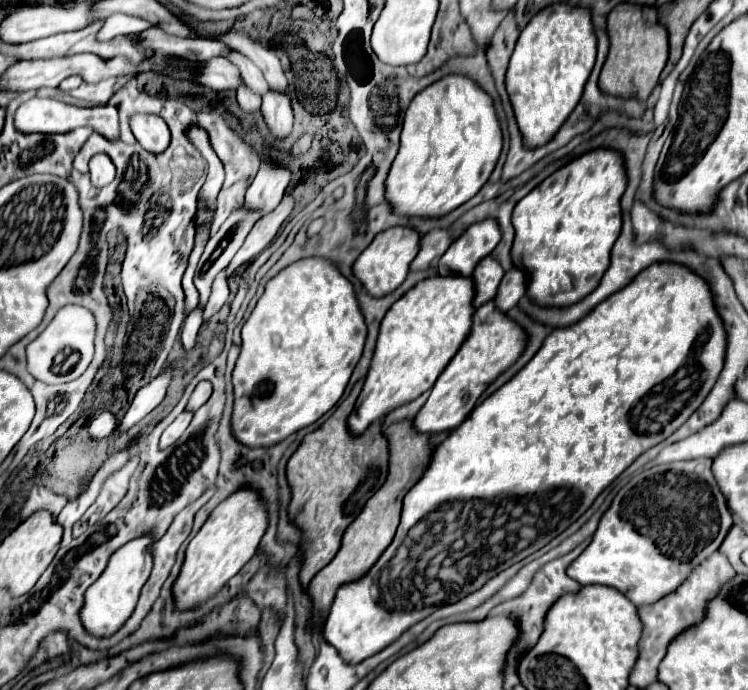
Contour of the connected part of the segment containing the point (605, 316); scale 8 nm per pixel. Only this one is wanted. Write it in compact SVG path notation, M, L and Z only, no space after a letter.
M670 261L668 263L652 263L650 267L646 267L642 271L642 275L638 275L634 281L630 281L630 285L622 287L622 291L616 291L606 301L598 303L598 307L594 307L594 311L590 311L582 321L578 321L570 327L554 329L546 337L540 351L530 359L530 363L522 371L518 371L506 385L502 385L496 393L492 393L486 401L482 401L468 415L468 419L458 429L454 429L452 435L444 443L440 443L436 447L434 459L432 459L426 475L416 483L416 487L410 489L410 495L406 495L406 499L404 499L402 521L400 521L398 531L392 539L392 545L380 555L376 565L365 576L354 579L354 583L344 583L336 591L336 597L330 605L326 621L324 621L324 637L338 651L342 651L342 659L346 663L358 663L358 659L366 659L366 657L382 651L382 647L388 647L394 639L398 639L414 623L422 621L424 617L434 613L438 607L442 607L444 605L442 601L456 603L458 599L466 597L468 593L478 591L486 581L490 581L500 571L508 569L512 563L518 563L520 559L524 559L524 557L532 555L534 551L542 549L544 545L548 545L570 523L574 523L626 467L630 467L644 451L648 451L650 447L668 439L670 433L674 433L702 405L702 401L712 391L712 387L714 387L714 383L724 367L724 357L726 357L726 329L724 329L722 317L716 311L710 283L706 279L702 279L698 273L694 273L690 267L680 265L680 263L670 263Z

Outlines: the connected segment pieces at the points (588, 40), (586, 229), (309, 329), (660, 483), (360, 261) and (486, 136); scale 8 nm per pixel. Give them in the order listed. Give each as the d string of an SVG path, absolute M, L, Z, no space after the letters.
M554 3L538 11L530 23L522 29L516 49L510 59L510 67L506 73L506 89L516 113L518 127L522 135L526 135L526 145L528 147L540 147L558 131L558 125L564 123L566 115L578 105L578 99L582 95L584 83L590 77L590 71L594 67L596 59L596 33L592 25L592 15L588 7L578 7L578 5L568 5L568 3Z
M592 149L554 171L516 203L512 261L530 275L528 295L534 303L566 307L598 287L610 265L610 249L622 229L620 199L626 187L622 153Z
M306 257L284 267L266 283L264 295L242 327L242 351L234 377L234 435L248 447L270 447L290 433L318 421L342 397L350 375L362 355L368 329L354 285L324 257Z
M692 459L670 465L656 465L632 477L614 497L610 509L602 515L592 543L568 567L568 575L580 585L606 585L624 593L634 605L652 605L670 595L682 581L706 561L724 541L732 527L732 515L726 499L712 475L712 459Z
M392 227L374 237L370 247L362 251L362 255L354 263L354 275L362 281L372 297L382 297L392 293L408 275L412 259L418 255L420 235L410 227Z
M450 73L422 89L410 103L400 151L386 187L394 211L418 217L442 217L472 199L494 171L502 153L502 131L492 97L468 75Z

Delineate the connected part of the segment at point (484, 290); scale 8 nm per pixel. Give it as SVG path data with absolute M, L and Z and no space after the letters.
M488 255L478 263L474 269L474 283L476 283L476 297L474 297L474 307L480 307L488 299L492 299L498 291L498 285L504 277L504 269L500 261L494 255Z

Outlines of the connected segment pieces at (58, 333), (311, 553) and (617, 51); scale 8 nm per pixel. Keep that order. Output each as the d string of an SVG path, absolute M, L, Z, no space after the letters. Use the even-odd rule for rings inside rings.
M64 305L56 317L52 319L52 323L26 347L26 355L28 355L28 373L44 383L68 383L76 377L80 377L86 367L90 365L92 357L94 357L94 335L96 335L96 319L92 315L90 309L80 307L80 305ZM64 349L68 351L78 351L80 359L74 367L70 367L66 373L54 373L54 357L58 353L62 353Z
M362 379L352 387L350 395L322 423L322 427L302 439L300 447L288 461L286 475L292 487L288 513L292 521L304 529L304 567L300 571L302 587L308 587L318 569L334 559L346 527L358 517L366 501L382 487L388 475L388 439L382 433L384 419L374 421L360 435L350 435L348 429L348 415L354 409L360 389Z
M632 3L616 5L608 15L608 35L610 35L610 53L600 73L600 89L612 95L620 95L620 97L636 95L638 99L646 99L650 91L654 89L654 85L658 83L660 73L668 61L666 59L668 57L668 31L664 25L658 23L656 7L642 7L642 5L632 5Z

